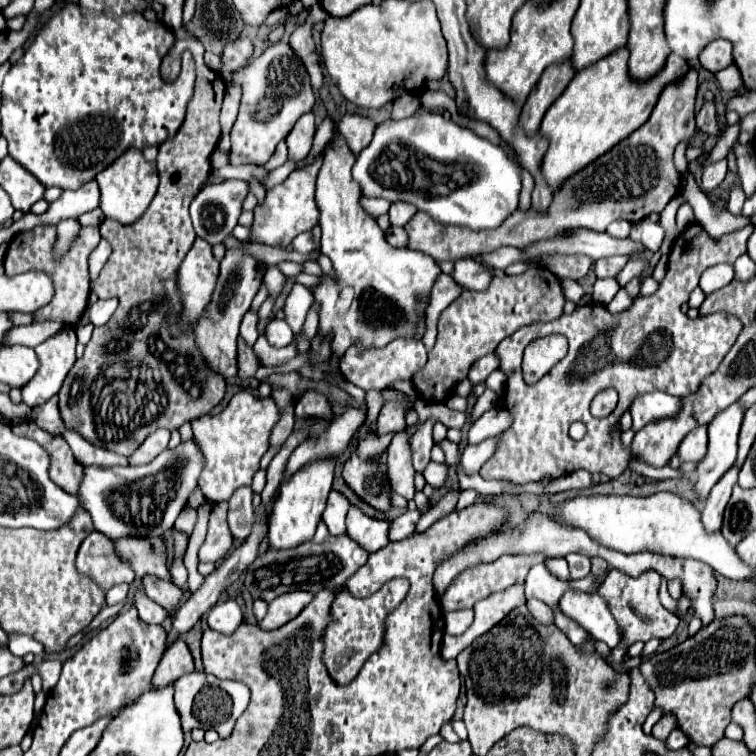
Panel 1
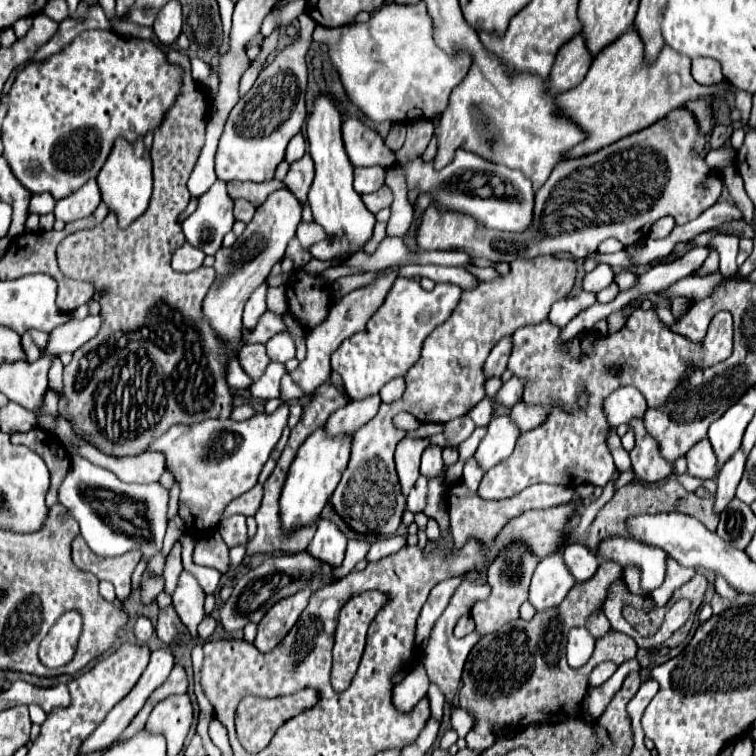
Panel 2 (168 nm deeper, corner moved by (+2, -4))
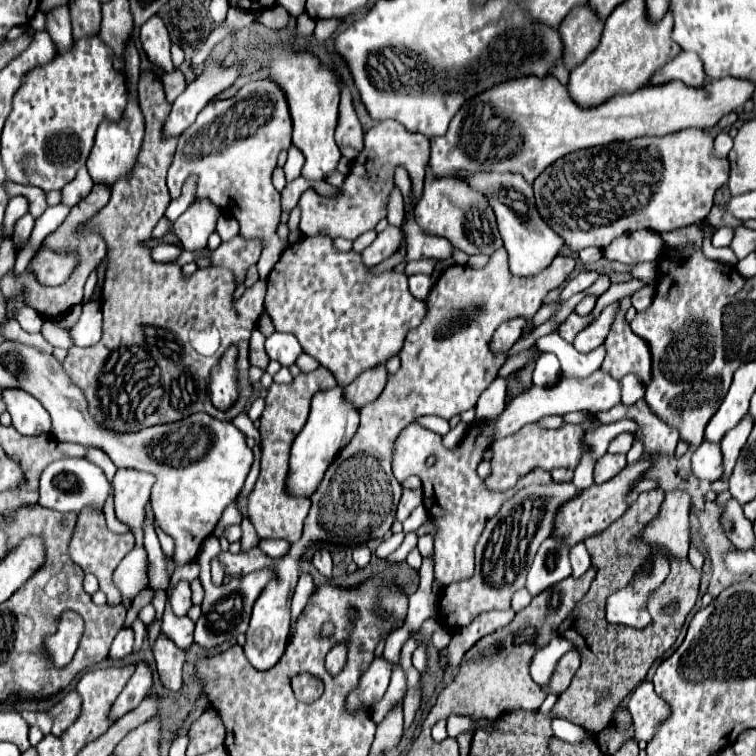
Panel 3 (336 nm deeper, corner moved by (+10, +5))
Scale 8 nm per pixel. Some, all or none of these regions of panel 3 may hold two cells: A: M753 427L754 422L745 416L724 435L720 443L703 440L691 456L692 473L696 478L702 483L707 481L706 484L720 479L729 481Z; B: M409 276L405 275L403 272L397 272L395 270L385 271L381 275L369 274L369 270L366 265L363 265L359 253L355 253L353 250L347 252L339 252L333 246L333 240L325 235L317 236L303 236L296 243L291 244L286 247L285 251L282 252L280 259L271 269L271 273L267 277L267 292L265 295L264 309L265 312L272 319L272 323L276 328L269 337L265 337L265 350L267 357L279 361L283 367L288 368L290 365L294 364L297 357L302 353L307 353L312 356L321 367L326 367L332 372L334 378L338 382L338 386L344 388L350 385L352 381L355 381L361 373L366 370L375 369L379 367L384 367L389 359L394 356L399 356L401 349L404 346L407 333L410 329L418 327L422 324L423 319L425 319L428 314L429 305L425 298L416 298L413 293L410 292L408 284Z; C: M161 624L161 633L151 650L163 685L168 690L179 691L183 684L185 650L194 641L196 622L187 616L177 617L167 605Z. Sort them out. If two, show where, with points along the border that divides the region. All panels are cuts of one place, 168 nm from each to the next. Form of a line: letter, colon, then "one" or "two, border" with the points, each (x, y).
A: two, border (719, 443), (722, 458), (721, 478)
B: two, border (276, 331), (290, 332), (298, 341), (303, 352)
C: two, border (161, 632), (173, 642), (184, 650)

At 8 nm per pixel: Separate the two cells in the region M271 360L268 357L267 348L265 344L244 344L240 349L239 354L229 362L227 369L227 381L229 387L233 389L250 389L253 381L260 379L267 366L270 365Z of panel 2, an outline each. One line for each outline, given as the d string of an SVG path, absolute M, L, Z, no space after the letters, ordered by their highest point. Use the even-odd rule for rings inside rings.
M244 344L236 356L242 370L252 378L253 381L260 379L271 360L268 357L265 344Z
M237 357L233 361L229 362L229 367L227 369L227 381L229 387L233 389L250 389L253 384L252 378L242 370Z

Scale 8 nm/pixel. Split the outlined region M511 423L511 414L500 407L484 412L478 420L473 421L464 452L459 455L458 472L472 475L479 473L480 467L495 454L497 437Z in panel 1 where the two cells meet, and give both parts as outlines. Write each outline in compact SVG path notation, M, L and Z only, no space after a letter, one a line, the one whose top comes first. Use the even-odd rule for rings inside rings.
M500 407L484 412L478 420L473 421L468 430L467 444L478 444L488 438L498 437L503 430L506 430L511 423L511 414Z
M497 437L488 438L478 444L467 444L459 455L458 472L472 475L479 473L480 467L495 454Z

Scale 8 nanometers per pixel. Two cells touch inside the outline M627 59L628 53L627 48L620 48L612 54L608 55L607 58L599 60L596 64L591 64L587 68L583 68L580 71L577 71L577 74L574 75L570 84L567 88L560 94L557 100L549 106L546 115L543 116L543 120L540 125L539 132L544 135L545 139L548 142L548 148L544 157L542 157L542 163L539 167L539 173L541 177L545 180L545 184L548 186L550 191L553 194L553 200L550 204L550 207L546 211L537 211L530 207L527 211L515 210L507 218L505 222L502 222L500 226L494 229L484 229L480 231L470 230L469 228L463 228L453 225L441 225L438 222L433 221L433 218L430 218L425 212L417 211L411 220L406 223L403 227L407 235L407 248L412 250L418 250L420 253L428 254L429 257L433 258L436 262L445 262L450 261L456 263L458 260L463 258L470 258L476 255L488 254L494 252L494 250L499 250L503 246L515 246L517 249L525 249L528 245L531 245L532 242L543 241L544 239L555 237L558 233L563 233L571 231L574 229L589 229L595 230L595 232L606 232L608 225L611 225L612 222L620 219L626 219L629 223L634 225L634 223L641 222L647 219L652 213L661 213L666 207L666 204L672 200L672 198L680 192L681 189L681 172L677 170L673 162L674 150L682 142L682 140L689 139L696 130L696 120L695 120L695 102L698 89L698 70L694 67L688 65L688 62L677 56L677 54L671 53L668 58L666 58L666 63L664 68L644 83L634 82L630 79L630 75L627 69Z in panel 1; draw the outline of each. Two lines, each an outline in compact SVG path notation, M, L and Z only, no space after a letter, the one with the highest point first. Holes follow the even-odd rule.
M624 47L596 64L577 71L543 116L539 132L547 139L548 148L542 157L539 173L553 195L565 179L607 154L613 146L643 126L650 118L664 85L682 79L691 67L684 58L671 53L661 72L651 80L639 83L630 79L627 59L627 48Z
M690 67L682 79L664 85L647 122L613 146L607 154L565 179L546 211L537 211L531 207L527 211L517 209L500 226L480 231L441 225L425 212L417 211L403 227L407 235L407 248L428 254L436 262L448 260L456 263L463 258L494 252L503 246L525 249L532 242L574 229L606 232L608 225L616 220L626 219L634 225L646 220L652 213L661 213L681 189L682 175L674 166L673 154L682 140L695 134L694 105L698 77L698 70Z

